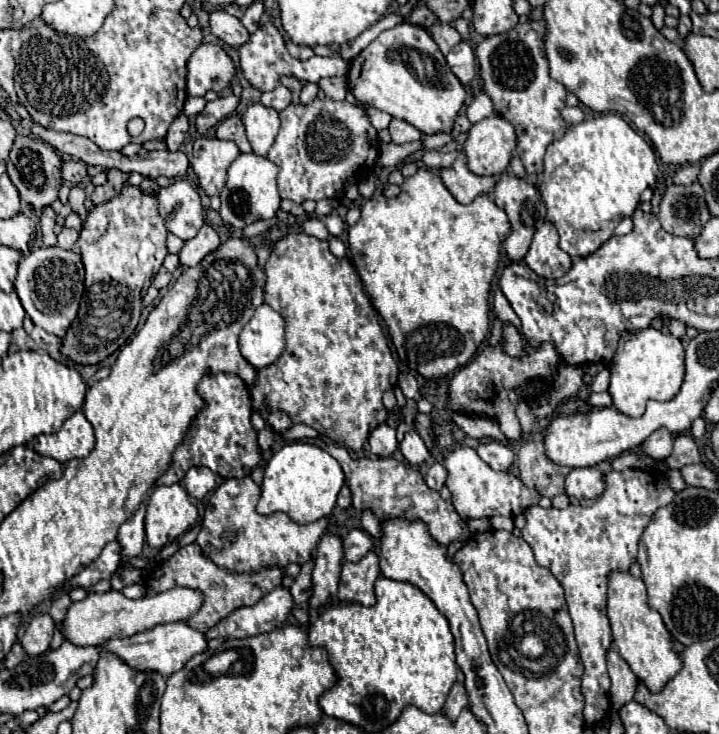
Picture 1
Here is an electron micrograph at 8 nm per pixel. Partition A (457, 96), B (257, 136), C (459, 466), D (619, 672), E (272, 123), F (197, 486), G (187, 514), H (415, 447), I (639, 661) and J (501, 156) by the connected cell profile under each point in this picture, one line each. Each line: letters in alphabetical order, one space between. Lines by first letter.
A
B E
C
D
F
G
H
I
J

